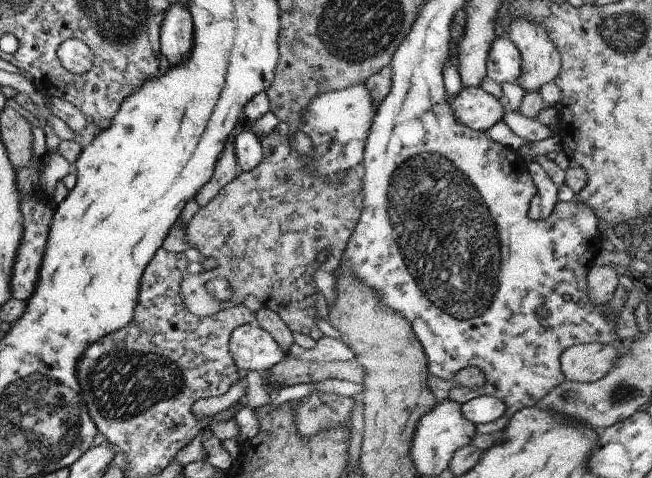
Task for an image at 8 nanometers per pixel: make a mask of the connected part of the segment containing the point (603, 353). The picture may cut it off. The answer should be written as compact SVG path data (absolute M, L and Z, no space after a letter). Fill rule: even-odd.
M619 344L573 345L559 355L560 370L567 381L593 382L613 368L621 351Z

